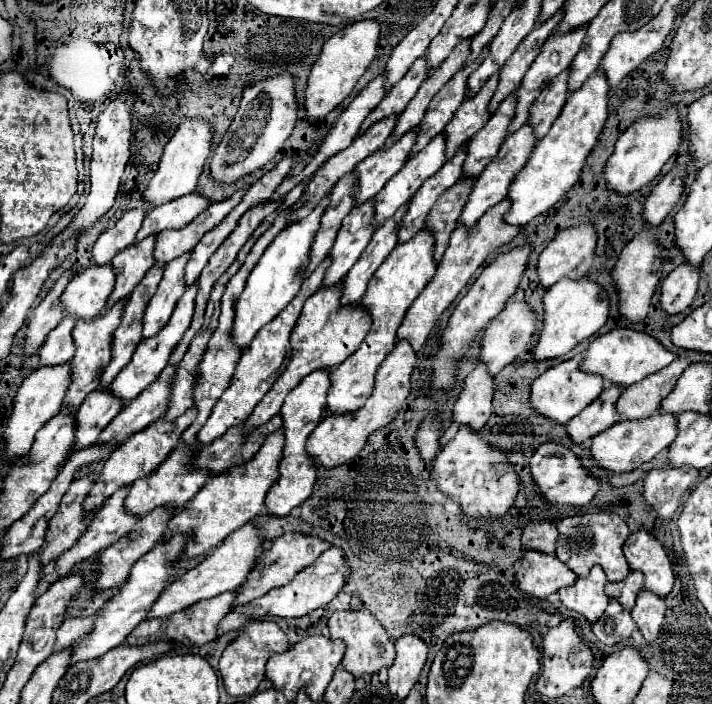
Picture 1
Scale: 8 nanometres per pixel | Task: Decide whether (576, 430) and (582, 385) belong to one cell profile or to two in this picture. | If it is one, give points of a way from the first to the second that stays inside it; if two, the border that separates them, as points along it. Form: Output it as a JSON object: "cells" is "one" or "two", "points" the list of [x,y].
{"cells":"two","points":[[566,425],[582,413],[594,399],[597,399],[606,385]]}

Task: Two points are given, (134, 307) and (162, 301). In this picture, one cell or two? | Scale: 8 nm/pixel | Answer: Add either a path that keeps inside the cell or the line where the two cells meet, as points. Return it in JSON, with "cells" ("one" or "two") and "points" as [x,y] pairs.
{"cells":"two","points":[[141,340],[141,316],[143,316],[145,308],[148,306],[149,300],[152,299],[154,293],[156,293],[158,285],[162,280],[162,267]]}

